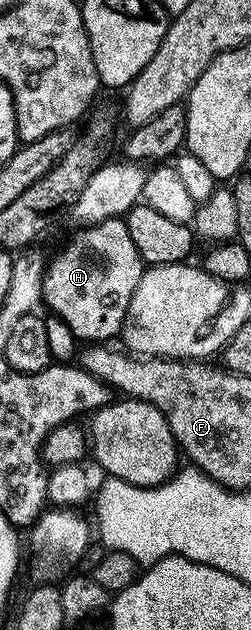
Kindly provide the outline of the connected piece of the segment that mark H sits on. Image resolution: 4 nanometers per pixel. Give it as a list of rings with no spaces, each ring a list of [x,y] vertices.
[[[110,219],[84,226],[56,257],[51,257],[44,274],[43,303],[53,316],[62,318],[80,342],[112,342],[124,331],[132,296],[146,275],[146,265],[130,238],[123,219]]]

